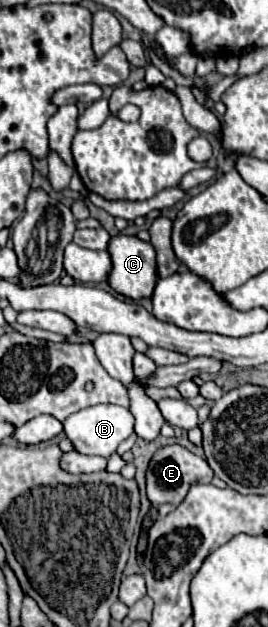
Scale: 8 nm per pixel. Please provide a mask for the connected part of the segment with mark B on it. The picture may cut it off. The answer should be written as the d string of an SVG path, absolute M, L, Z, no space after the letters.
M96 404L84 410L78 410L76 414L70 414L64 422L64 432L66 438L72 442L74 450L80 454L98 454L98 456L112 456L116 448L134 434L134 422L132 422L132 412L128 408L116 406L116 404Z

